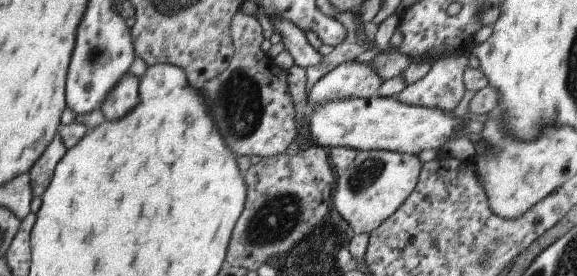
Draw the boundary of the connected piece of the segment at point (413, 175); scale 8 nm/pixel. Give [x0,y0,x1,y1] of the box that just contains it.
[332,150,422,234]

